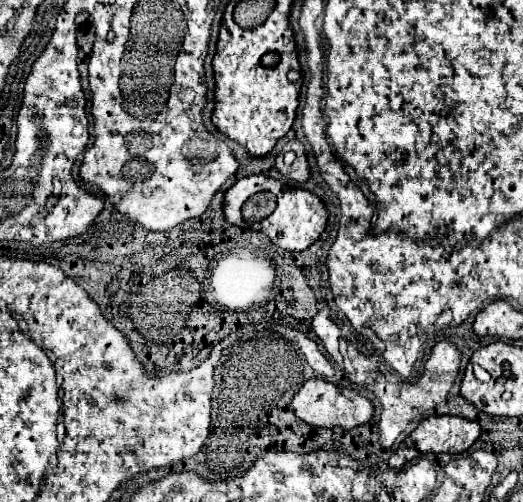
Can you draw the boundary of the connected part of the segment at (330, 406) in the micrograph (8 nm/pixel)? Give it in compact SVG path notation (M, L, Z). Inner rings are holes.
M308 379L292 397L292 409L296 413L298 419L302 419L304 423L312 425L312 427L342 427L342 429L352 429L358 425L364 425L370 421L374 407L372 403L358 395L352 389L342 389L330 381L324 379Z

